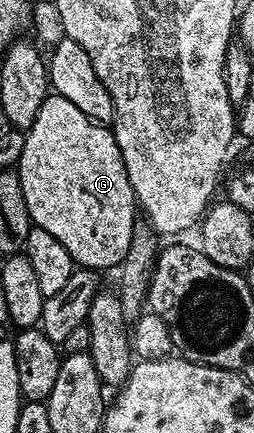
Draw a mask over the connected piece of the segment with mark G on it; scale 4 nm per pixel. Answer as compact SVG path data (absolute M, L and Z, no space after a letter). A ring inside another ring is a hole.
M52 92L24 138L18 173L33 223L59 240L77 267L97 272L119 267L130 247L138 207L115 133Z

